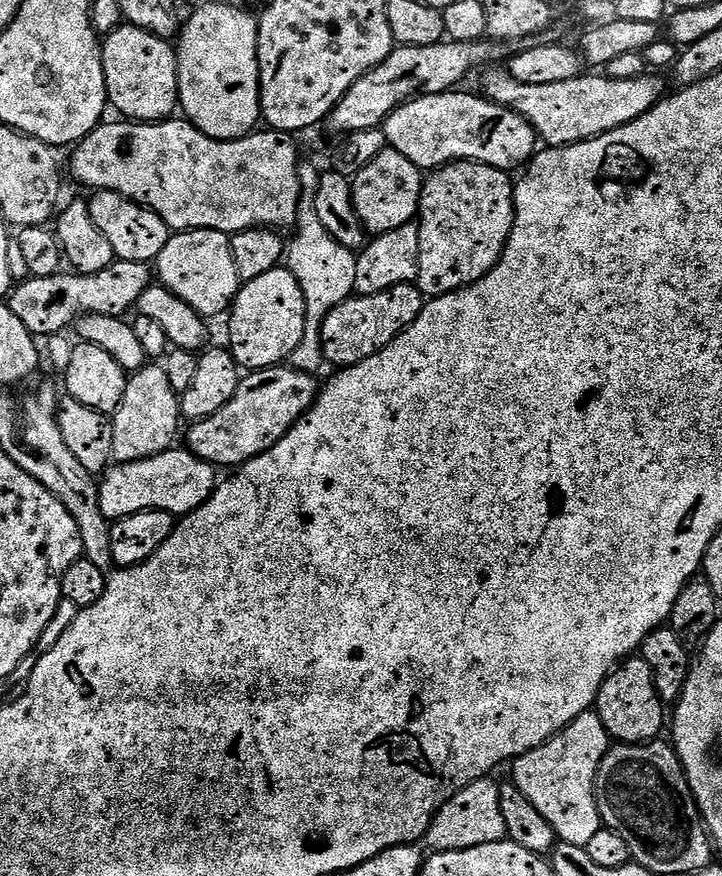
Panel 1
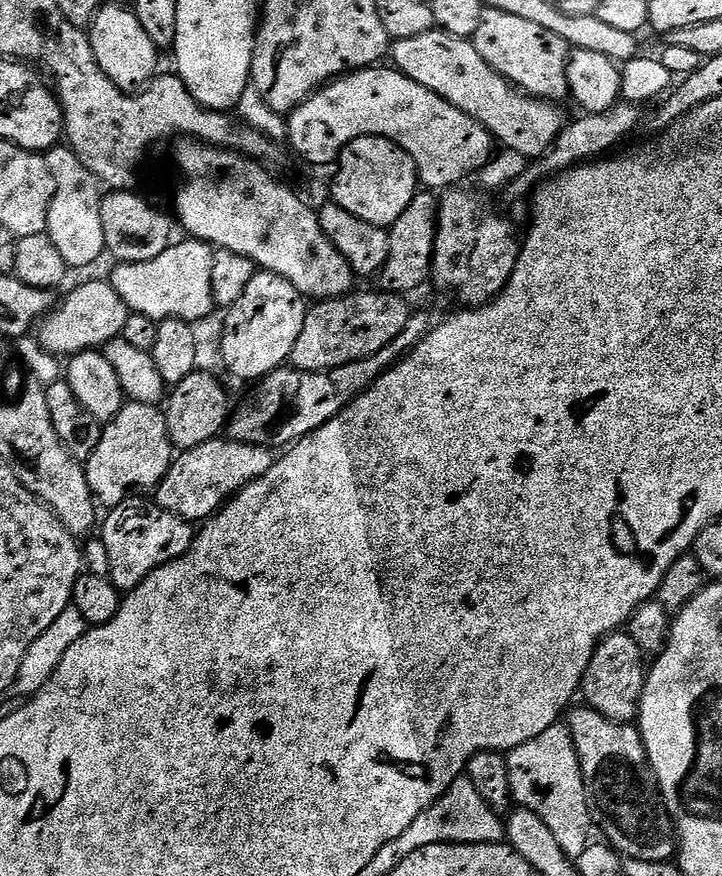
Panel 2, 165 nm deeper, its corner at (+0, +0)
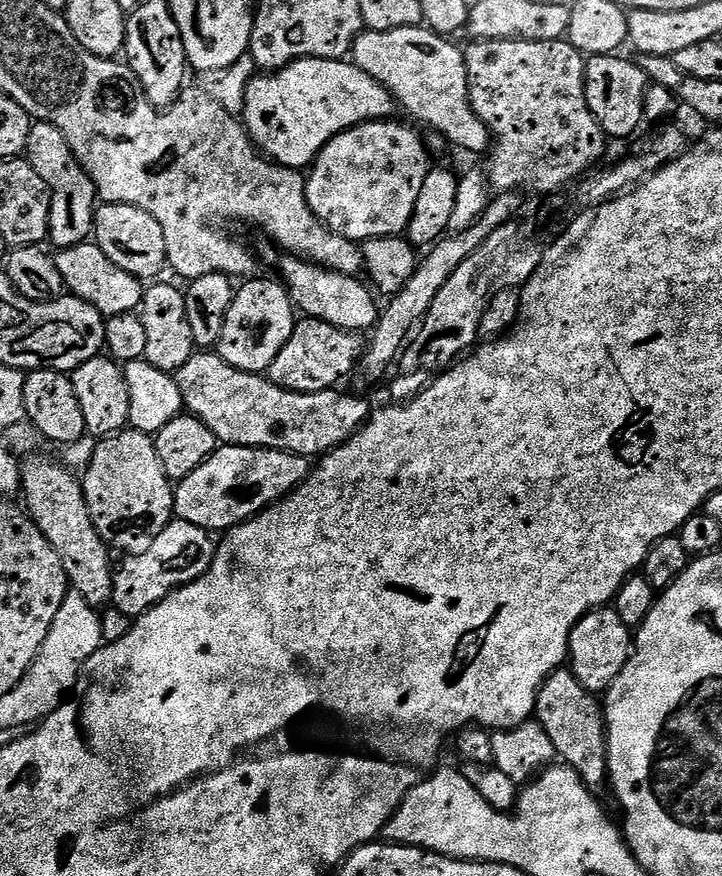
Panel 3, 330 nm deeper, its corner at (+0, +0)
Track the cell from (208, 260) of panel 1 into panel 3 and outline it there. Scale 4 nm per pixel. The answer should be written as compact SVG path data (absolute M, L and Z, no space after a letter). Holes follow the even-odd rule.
M85 242L73 248L62 248L55 253L56 265L62 270L65 289L79 300L94 305L105 316L117 316L139 309L146 291L137 277L122 270L95 242Z

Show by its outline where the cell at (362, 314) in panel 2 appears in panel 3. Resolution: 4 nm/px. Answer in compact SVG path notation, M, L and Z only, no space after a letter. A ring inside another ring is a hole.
M311 318L297 319L296 329L290 334L290 342L278 350L278 358L270 362L267 377L278 386L289 388L292 392L321 392L327 388L336 388L339 380L344 380L352 371L357 371L358 365L363 361L366 340L361 333L347 332L338 326L332 326L325 320Z

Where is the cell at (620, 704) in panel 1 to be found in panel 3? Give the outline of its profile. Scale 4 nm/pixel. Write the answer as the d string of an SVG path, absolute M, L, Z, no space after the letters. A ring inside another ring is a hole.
M615 607L593 608L578 621L570 634L568 643L570 671L580 679L588 692L607 693L608 687L622 674L626 662L631 658L633 643L633 629L628 628L626 622L622 622Z

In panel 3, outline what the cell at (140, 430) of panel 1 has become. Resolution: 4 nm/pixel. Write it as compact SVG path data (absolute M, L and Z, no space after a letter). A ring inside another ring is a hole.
M125 430L115 436L103 437L93 447L92 461L89 462L82 476L86 506L90 510L90 518L105 544L113 549L121 548L124 554L135 554L146 550L150 542L171 520L176 510L176 494L173 481L168 479L166 470L158 458L156 441L147 432Z

